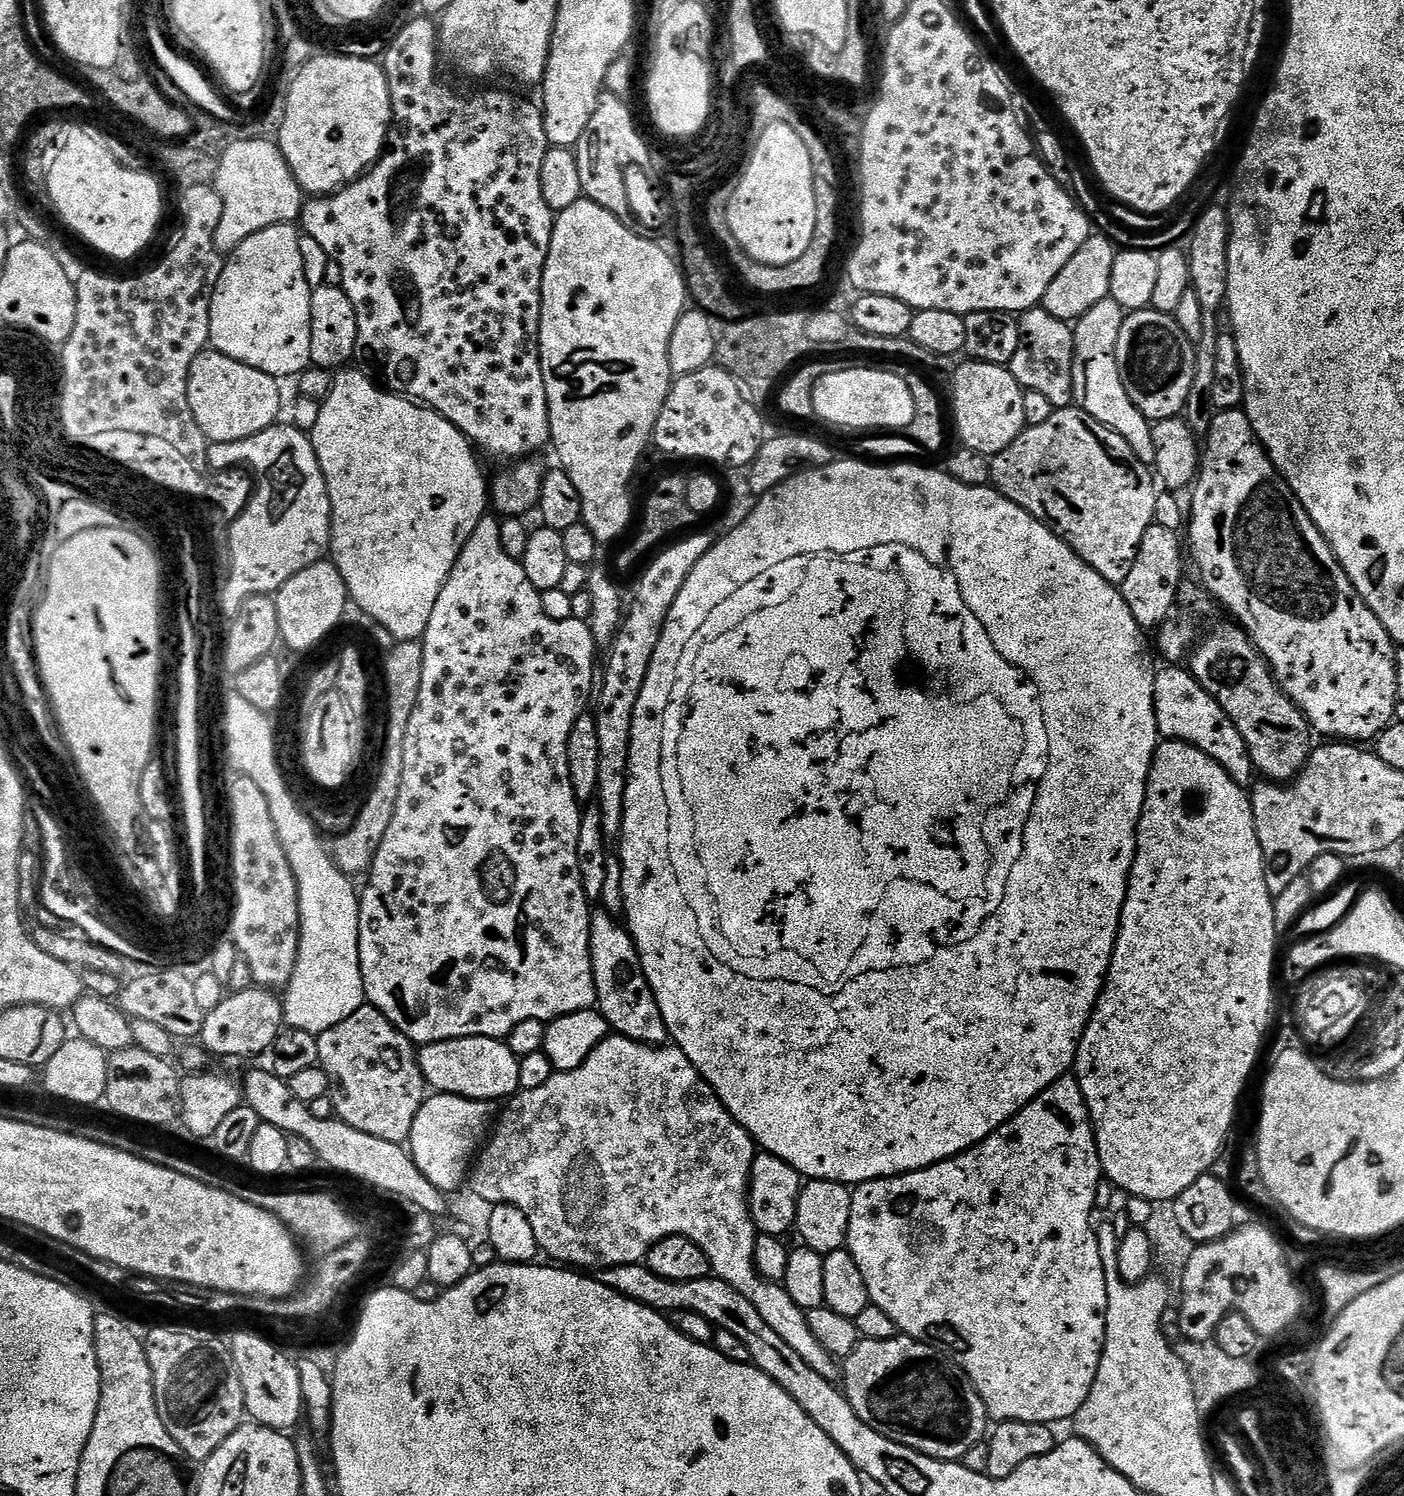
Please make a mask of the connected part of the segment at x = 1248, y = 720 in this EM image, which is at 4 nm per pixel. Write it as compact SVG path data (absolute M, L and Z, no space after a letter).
M1235 622L1227 623L1210 629L1204 641L1195 645L1190 656L1192 677L1226 710L1226 718L1230 718L1238 734L1242 734L1242 742L1246 742L1246 750L1250 750L1253 769L1259 775L1261 772L1265 781L1291 782L1312 757L1312 727L1302 710L1280 689L1248 633Z

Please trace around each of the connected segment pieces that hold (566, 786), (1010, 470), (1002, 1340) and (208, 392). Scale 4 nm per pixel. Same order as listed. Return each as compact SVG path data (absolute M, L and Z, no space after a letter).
M485 514L478 522L474 534L466 542L462 554L458 554L458 562L450 570L450 578L442 586L442 594L438 594L438 602L434 602L434 614L430 614L430 626L426 626L422 637L424 657L422 658L422 686L418 690L418 702L414 706L414 714L410 714L410 726L406 726L406 742L402 754L402 790L398 790L398 806L394 806L394 819L386 830L386 838L382 838L382 846L378 846L378 854L374 858L370 871L367 873L368 889L360 892L360 969L364 979L364 994L367 1003L377 1008L391 1024L400 1031L413 1045L442 1043L452 1039L464 1039L471 1036L488 1036L490 1039L503 1041L518 1026L518 1022L543 1020L549 1022L562 1015L574 1014L575 1011L586 1011L596 1004L596 982L592 969L591 926L593 909L586 890L582 890L582 874L578 870L578 836L580 834L580 817L582 815L581 801L576 799L574 786L568 777L568 743L574 730L574 722L589 711L590 701L594 696L594 685L598 680L598 664L596 668L596 653L598 647L594 635L583 620L571 619L555 621L546 614L542 606L540 591L526 576L521 561L510 558L506 550L502 550L502 534L500 520L495 515Z
M1078 407L1058 408L1053 410L1050 418L1046 418L1046 422L1042 422L1042 426L1025 427L1024 431L1018 434L1018 438L1014 438L1014 442L1010 442L1010 446L1006 450L991 457L990 463L992 465L991 483L996 491L1006 498L1010 498L1010 502L1022 506L1022 510L1026 510L1031 516L1038 518L1038 522L1046 525L1051 532L1058 534L1058 538L1065 540L1070 546L1070 550L1074 550L1074 554L1078 554L1078 558L1082 558L1082 562L1086 562L1091 568L1098 570L1098 574L1102 574L1102 578L1106 578L1106 582L1123 586L1126 577L1130 574L1130 566L1138 554L1142 534L1146 534L1146 530L1154 523L1154 506L1158 495L1158 484L1154 479L1153 469L1142 463L1138 454L1134 454L1134 450L1130 450L1130 442L1126 442L1126 438L1122 438L1122 434L1118 434L1102 422L1090 418L1090 414L1086 414Z
M1069 1074L1058 1082L1054 1082L1046 1090L1042 1090L1042 1094L1038 1094L1038 1098L1034 1098L1026 1107L1018 1110L1018 1114L1014 1114L1014 1118L1010 1118L1002 1127L994 1130L994 1134L987 1136L981 1144L975 1144L973 1148L966 1149L962 1154L952 1156L949 1160L943 1160L929 1168L923 1168L917 1172L904 1172L901 1176L887 1176L885 1180L867 1180L865 1184L855 1185L851 1189L852 1205L850 1206L850 1226L848 1227L846 1250L854 1258L854 1262L858 1262L858 1270L862 1270L862 1278L866 1278L866 1290L868 1291L869 1301L877 1304L882 1310L886 1310L886 1314L890 1314L890 1318L894 1318L897 1329L903 1335L915 1340L931 1342L933 1345L943 1349L949 1357L954 1358L954 1363L968 1375L970 1382L978 1390L988 1415L993 1421L1017 1420L1018 1422L1038 1422L1039 1424L1047 1424L1049 1426L1056 1426L1059 1420L1071 1421L1075 1417L1076 1411L1082 1406L1082 1402L1086 1402L1086 1398L1094 1386L1094 1378L1098 1374L1098 1366L1100 1365L1101 1358L1104 1356L1106 1310L1108 1309L1106 1274L1102 1266L1102 1254L1100 1253L1098 1238L1096 1237L1097 1229L1094 1227L1094 1224L1092 1228L1092 1211L1096 1208L1096 1191L1100 1188L1100 1180L1102 1181L1100 1155L1096 1145L1096 1135L1092 1129L1092 1119L1086 1106L1086 1098L1078 1086L1075 1075Z
M215 350L194 358L188 379L188 401L202 434L213 444L238 442L272 427L281 419L277 377L246 366Z

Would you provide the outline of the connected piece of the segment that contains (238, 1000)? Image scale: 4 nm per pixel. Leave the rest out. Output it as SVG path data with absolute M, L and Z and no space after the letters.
M253 986L241 992L229 991L216 1009L206 1012L198 1040L213 1057L263 1057L284 1027L283 999L273 989Z

